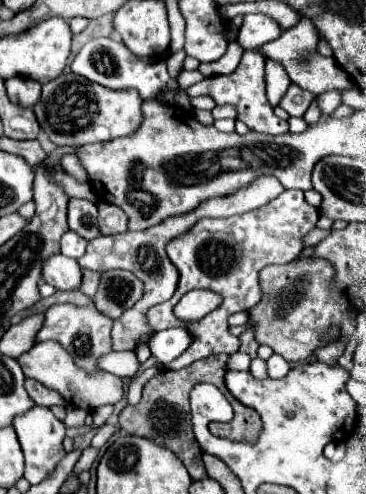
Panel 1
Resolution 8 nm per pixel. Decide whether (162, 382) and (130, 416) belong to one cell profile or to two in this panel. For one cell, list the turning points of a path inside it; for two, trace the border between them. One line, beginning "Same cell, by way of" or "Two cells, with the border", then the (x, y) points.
Same cell, by way of (150, 403)

